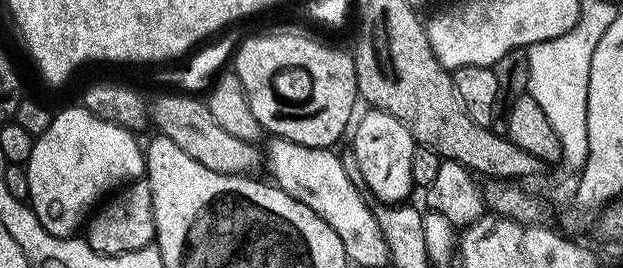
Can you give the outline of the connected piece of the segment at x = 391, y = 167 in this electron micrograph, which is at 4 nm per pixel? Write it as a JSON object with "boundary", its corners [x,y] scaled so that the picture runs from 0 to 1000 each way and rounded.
{"boundary":[[[587,407],[586,425],[571,451],[563,511],[567,507],[567,582],[573,604],[576,642],[596,709],[597,735],[610,757],[636,765],[648,757],[660,709],[665,713],[663,683],[663,582],[669,556],[669,534],[658,496],[657,478],[647,470],[632,429],[605,407]]]}

